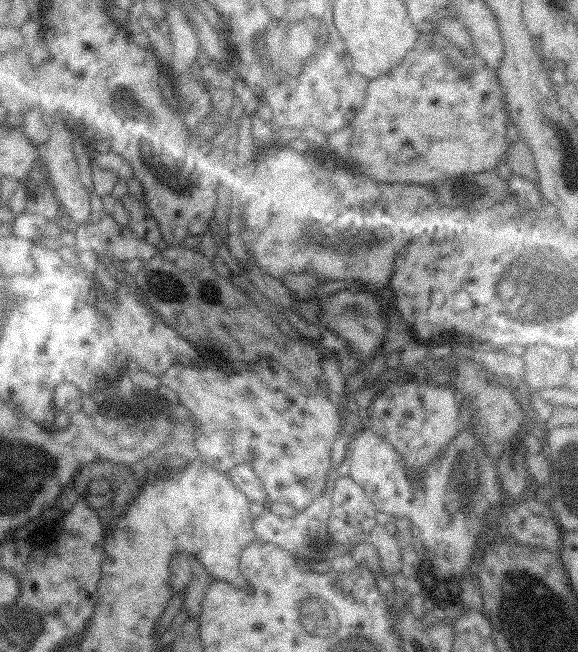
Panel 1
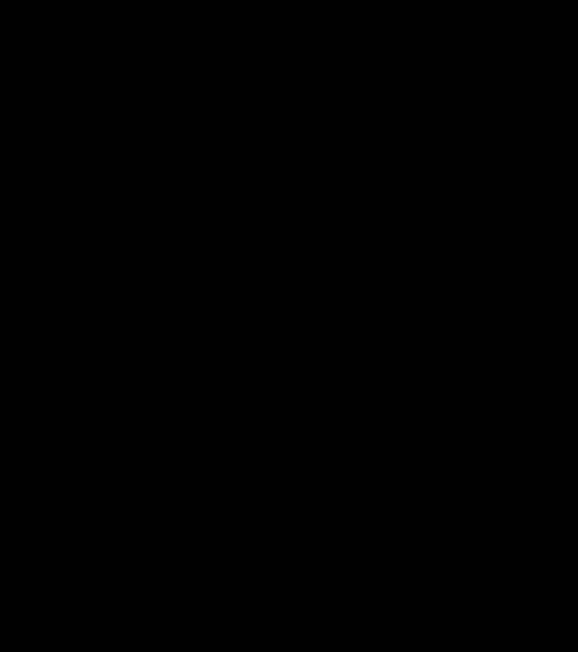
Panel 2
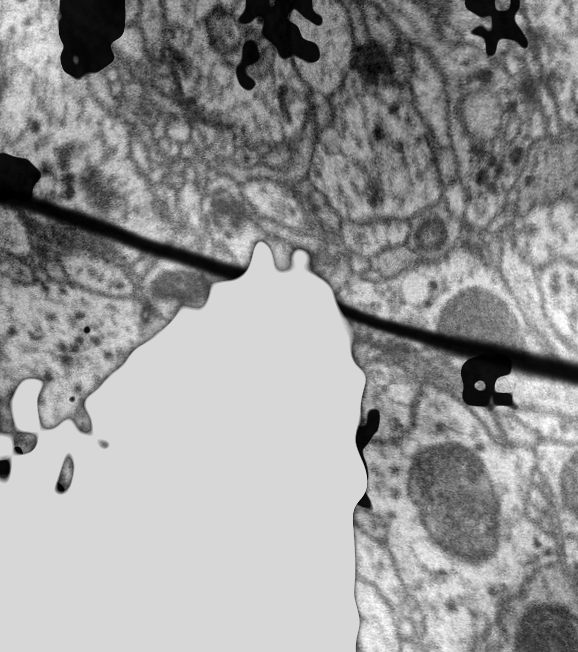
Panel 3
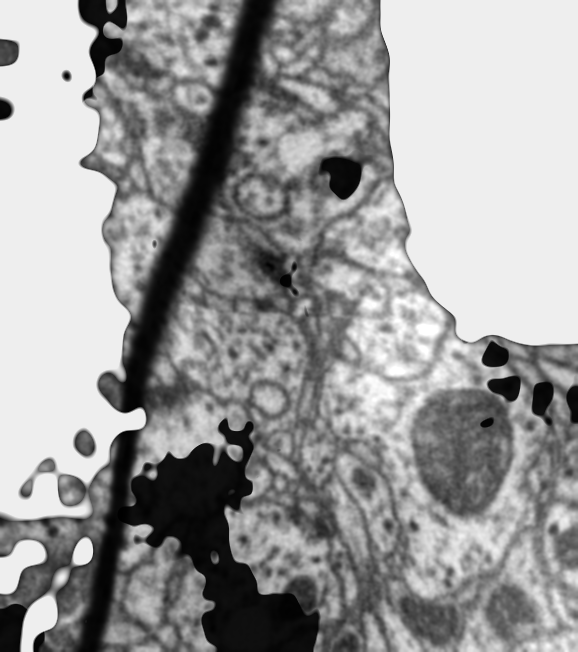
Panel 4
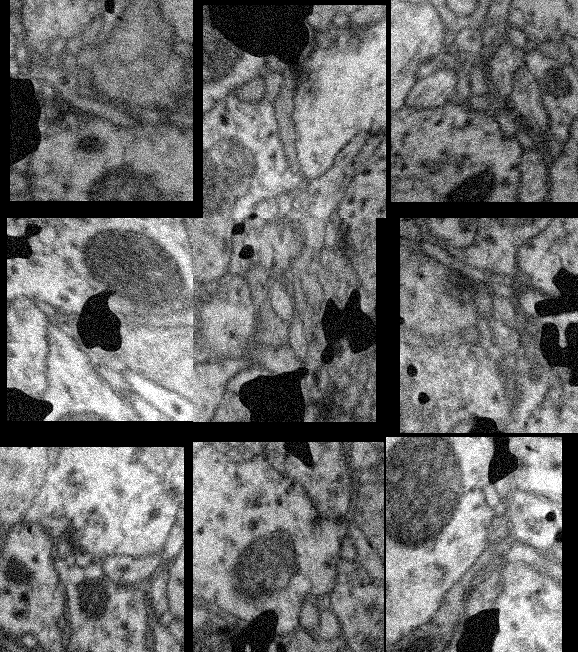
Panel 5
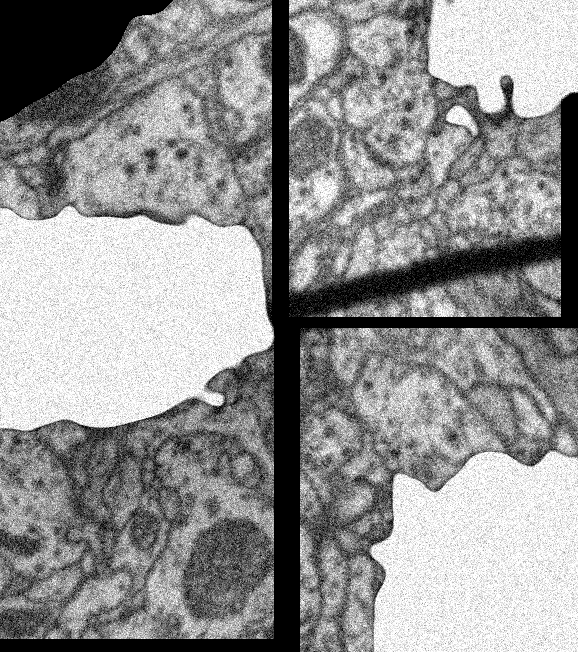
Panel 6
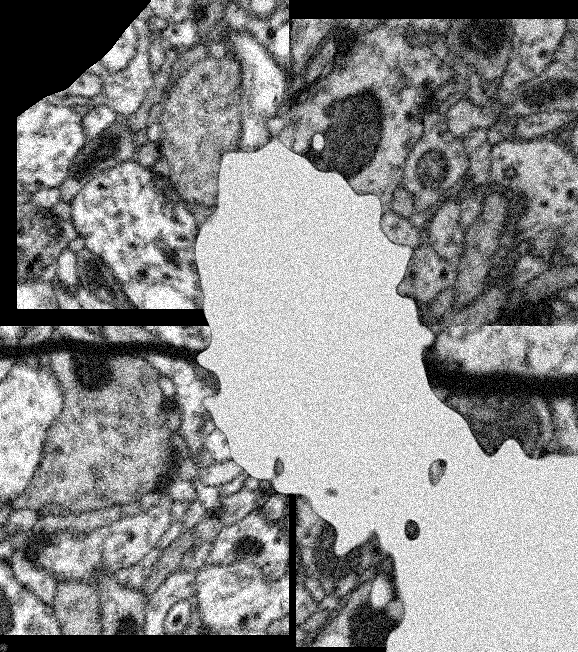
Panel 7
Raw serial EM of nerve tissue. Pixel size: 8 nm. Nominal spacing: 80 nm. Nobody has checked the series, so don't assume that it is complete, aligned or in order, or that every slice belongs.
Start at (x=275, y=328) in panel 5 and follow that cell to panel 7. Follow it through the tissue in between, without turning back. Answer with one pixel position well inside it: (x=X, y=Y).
(x=109, y=444)

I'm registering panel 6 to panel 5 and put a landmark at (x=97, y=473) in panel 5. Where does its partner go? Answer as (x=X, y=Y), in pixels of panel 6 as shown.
(x=405, y=62)

